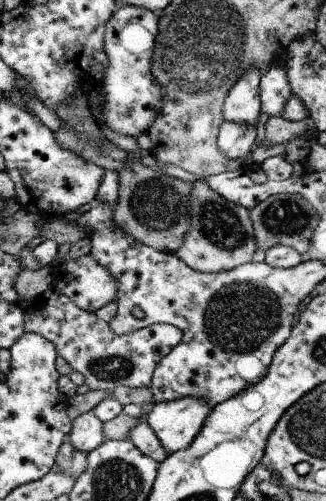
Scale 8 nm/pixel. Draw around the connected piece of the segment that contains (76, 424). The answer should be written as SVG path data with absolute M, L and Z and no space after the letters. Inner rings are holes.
M93 411L83 413L71 422L68 433L69 444L75 446L75 450L79 452L89 454L106 440L103 428L103 423L93 414Z

